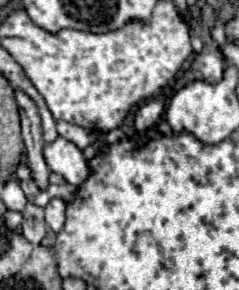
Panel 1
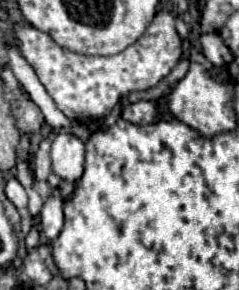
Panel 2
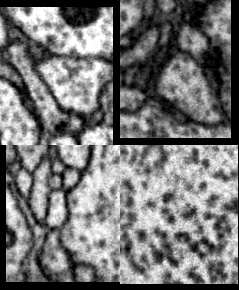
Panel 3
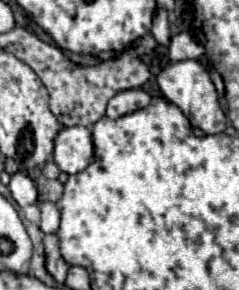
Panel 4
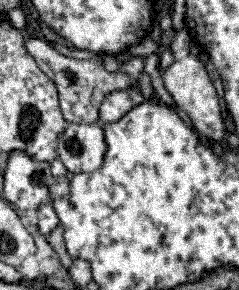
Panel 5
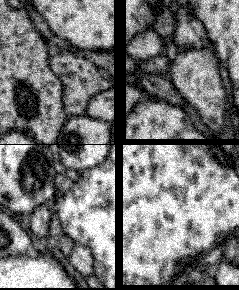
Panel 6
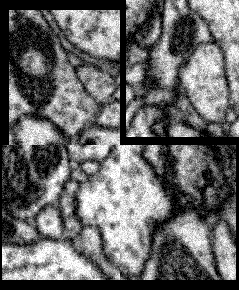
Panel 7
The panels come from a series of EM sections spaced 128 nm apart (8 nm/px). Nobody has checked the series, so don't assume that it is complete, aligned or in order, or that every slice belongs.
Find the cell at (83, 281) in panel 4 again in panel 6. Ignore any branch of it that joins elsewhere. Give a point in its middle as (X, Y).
(81, 259)

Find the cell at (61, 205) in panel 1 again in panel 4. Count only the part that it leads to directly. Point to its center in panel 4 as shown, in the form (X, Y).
(50, 215)

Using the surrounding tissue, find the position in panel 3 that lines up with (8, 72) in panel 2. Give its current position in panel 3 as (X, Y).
(1, 78)

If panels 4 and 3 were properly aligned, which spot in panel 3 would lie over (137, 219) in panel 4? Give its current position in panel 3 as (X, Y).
(136, 212)

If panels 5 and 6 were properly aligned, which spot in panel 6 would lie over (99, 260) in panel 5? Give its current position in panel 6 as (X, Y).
(94, 257)

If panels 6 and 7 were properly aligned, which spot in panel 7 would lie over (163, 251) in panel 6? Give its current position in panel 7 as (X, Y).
(156, 247)

